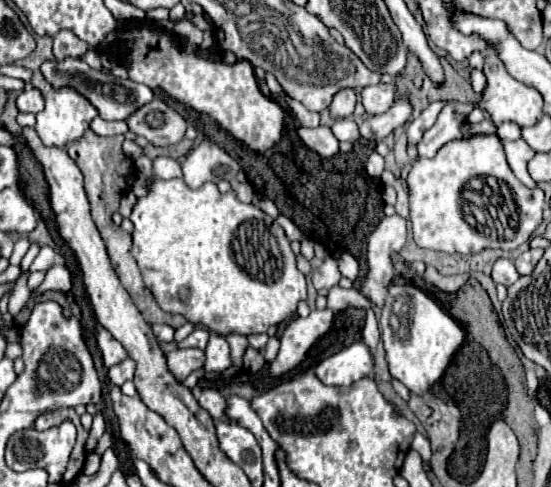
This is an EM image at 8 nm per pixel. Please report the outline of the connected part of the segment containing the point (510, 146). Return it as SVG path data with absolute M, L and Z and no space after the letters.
M503 140L503 148L507 152L507 162L513 170L513 174L529 188L535 186L535 182L531 180L529 172L527 172L527 162L535 156L533 148L527 146L527 142L523 140L515 140L515 142L509 142L509 140Z

